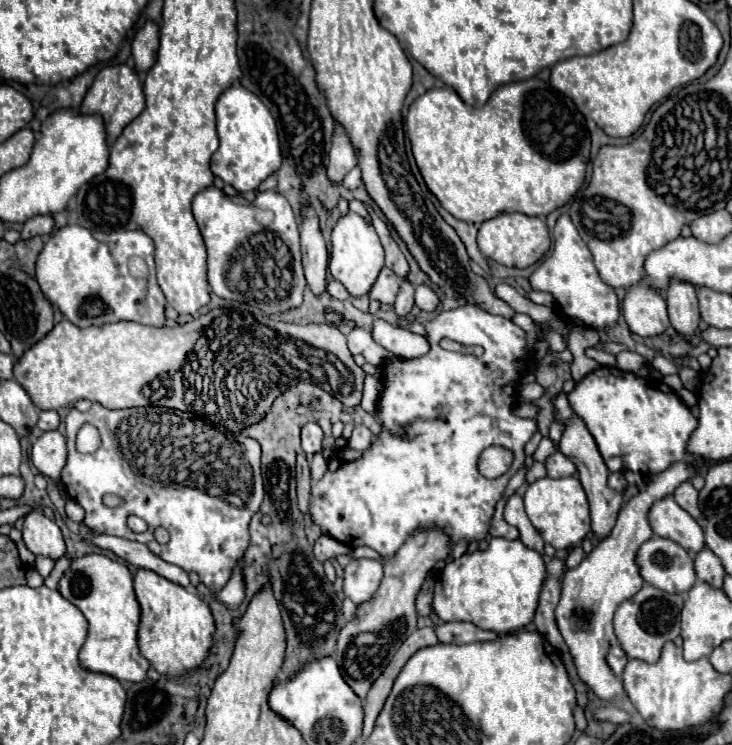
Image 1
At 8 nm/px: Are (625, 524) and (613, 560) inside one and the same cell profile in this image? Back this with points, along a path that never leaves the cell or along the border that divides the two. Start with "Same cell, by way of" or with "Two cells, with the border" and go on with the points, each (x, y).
Same cell, by way of (616, 555)

